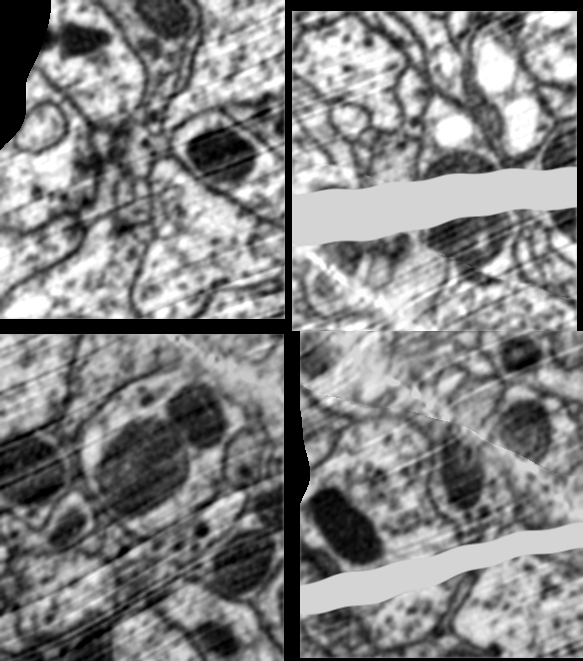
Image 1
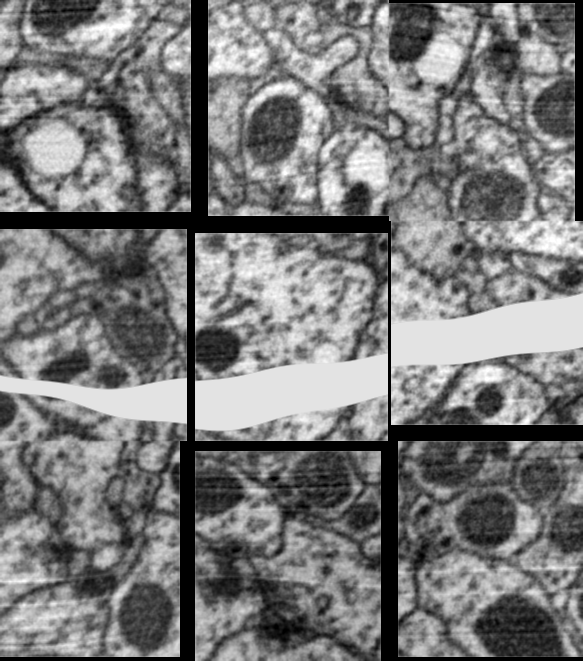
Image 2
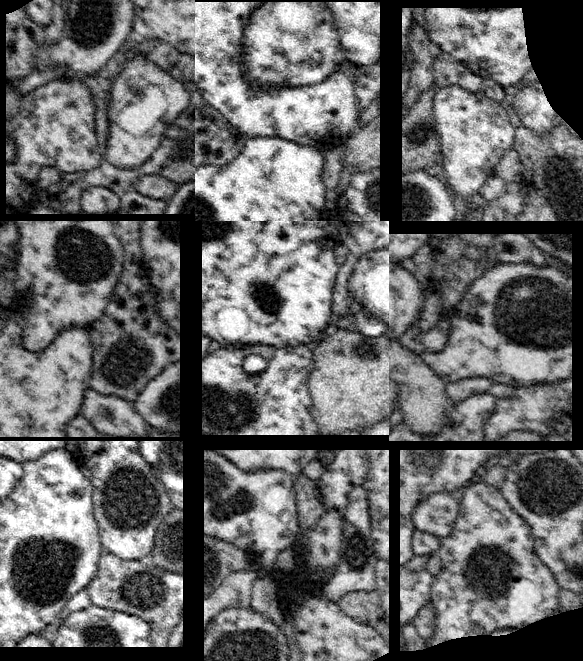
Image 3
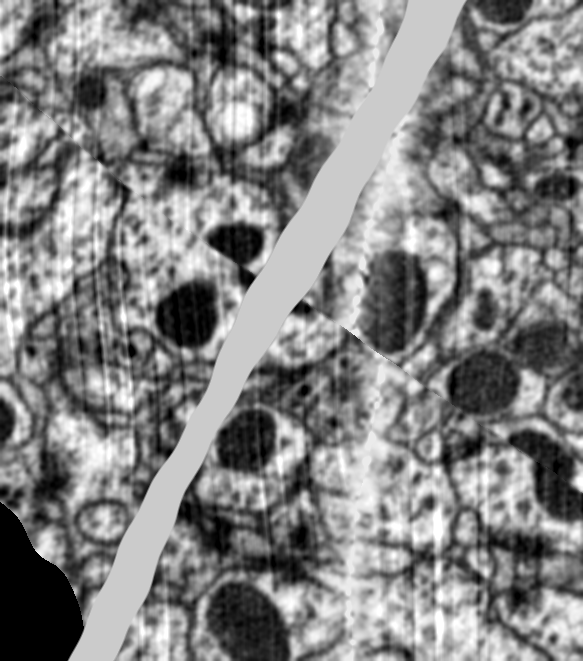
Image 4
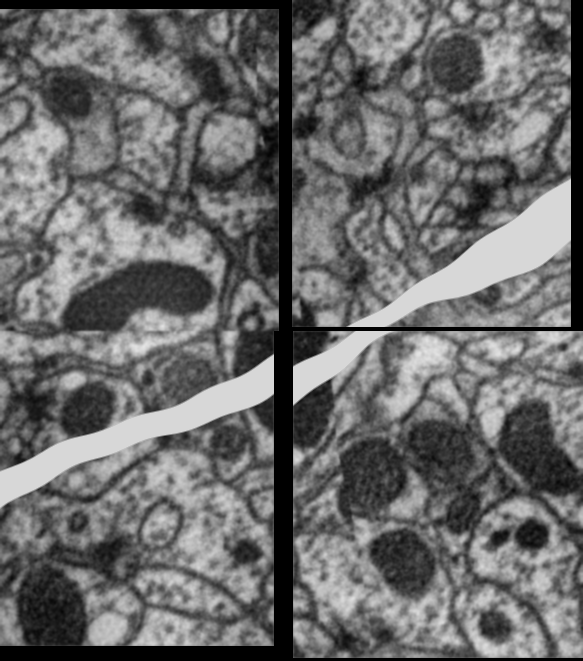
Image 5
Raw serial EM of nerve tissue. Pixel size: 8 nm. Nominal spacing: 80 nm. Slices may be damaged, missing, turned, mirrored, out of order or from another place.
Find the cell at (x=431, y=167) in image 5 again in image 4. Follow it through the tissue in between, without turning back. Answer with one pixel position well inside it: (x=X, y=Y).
(x=513, y=109)

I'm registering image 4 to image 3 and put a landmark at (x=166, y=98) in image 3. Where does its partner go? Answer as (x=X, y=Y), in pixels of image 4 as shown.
(x=72, y=351)

